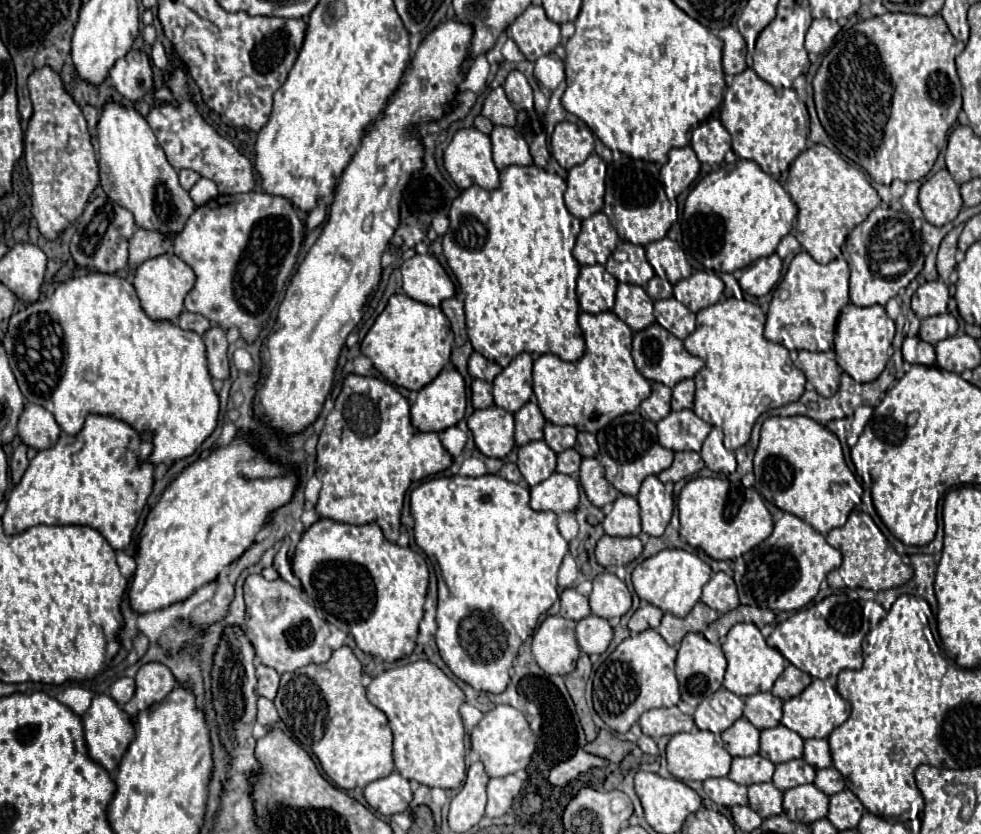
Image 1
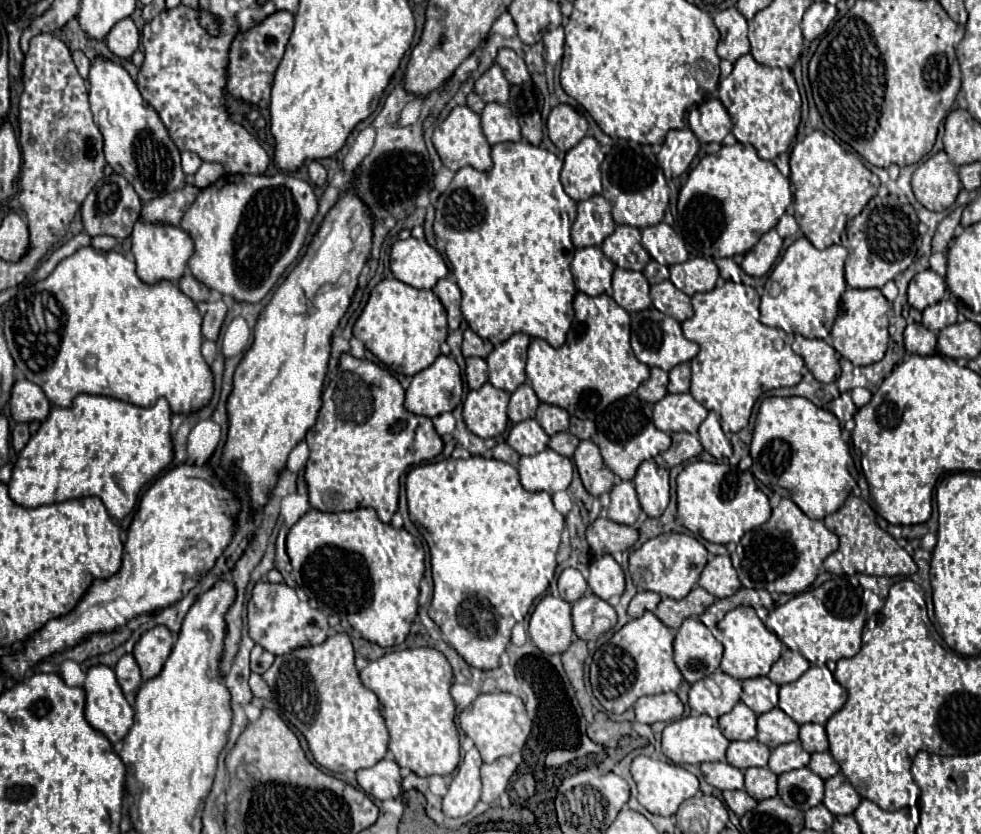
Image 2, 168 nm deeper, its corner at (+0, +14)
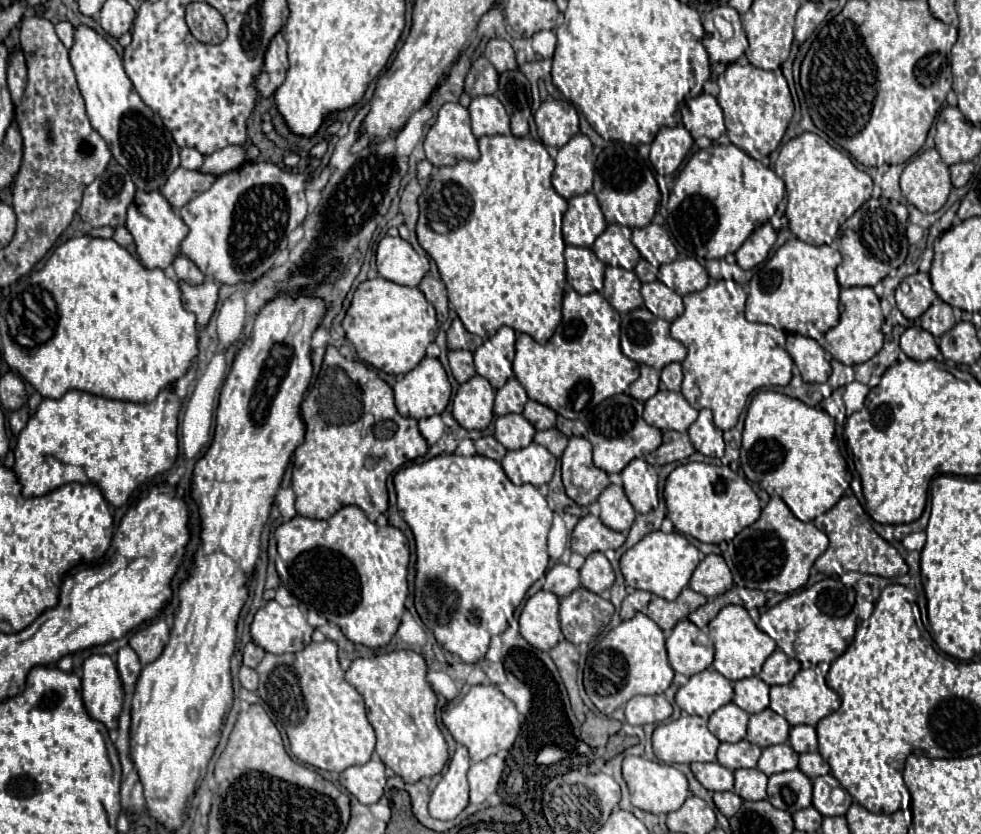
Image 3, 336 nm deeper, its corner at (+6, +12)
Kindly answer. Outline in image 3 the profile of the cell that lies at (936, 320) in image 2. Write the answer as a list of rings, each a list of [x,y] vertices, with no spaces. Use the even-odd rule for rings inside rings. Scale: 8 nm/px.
[[[937,298],[937,300],[929,306],[929,310],[921,316],[919,324],[921,324],[923,330],[927,330],[927,332],[931,332],[935,338],[939,338],[939,336],[943,336],[949,328],[955,326],[953,308],[951,308],[949,304],[945,304],[943,300]]]

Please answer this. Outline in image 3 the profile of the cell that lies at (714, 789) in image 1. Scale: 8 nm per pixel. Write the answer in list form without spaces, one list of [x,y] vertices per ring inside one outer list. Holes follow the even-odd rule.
[[[693,762],[691,770],[695,774],[695,778],[709,790],[709,792],[717,792],[717,790],[733,790],[733,772],[717,762]]]

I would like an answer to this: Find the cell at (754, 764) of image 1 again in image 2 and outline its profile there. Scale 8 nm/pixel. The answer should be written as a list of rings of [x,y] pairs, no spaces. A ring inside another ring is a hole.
[[[759,740],[747,742],[731,742],[727,750],[727,762],[739,770],[747,770],[751,766],[767,766],[771,750]]]

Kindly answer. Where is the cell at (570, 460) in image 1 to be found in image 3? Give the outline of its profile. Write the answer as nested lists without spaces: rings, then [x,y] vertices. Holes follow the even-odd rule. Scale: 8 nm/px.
[[[557,428],[541,430],[541,432],[537,432],[537,434],[533,436],[533,440],[535,440],[537,444],[545,446],[555,458],[561,458],[561,454],[563,454],[563,450],[565,450],[565,446],[567,446],[567,442],[569,442],[569,438],[567,438],[563,432],[559,432]]]

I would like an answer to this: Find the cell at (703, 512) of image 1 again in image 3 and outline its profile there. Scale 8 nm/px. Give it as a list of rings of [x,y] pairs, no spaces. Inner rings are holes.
[[[703,462],[679,464],[665,480],[663,498],[667,504],[667,518],[673,522],[675,530],[709,544],[731,542],[761,514],[759,498],[747,480],[723,465]]]

